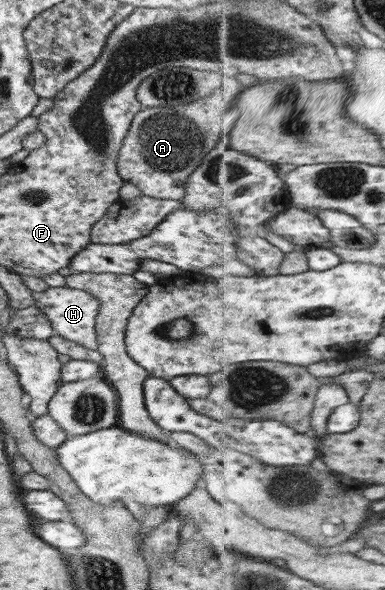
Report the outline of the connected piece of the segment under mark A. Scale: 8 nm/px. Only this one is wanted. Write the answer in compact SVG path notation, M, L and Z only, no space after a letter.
M222 88L216 94L196 99L191 103L180 103L171 108L143 107L132 119L129 131L124 137L117 158L117 171L125 182L138 186L143 195L162 200L183 200L188 177L204 160L206 153L212 150L220 140L225 140L228 125L236 112L237 94Z

